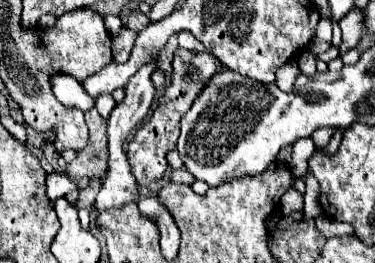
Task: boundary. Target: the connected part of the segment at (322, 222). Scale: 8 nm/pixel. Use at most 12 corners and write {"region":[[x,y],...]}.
{"region":[[324,215],[316,219],[316,227],[326,237],[354,235],[350,223],[340,223]]}

